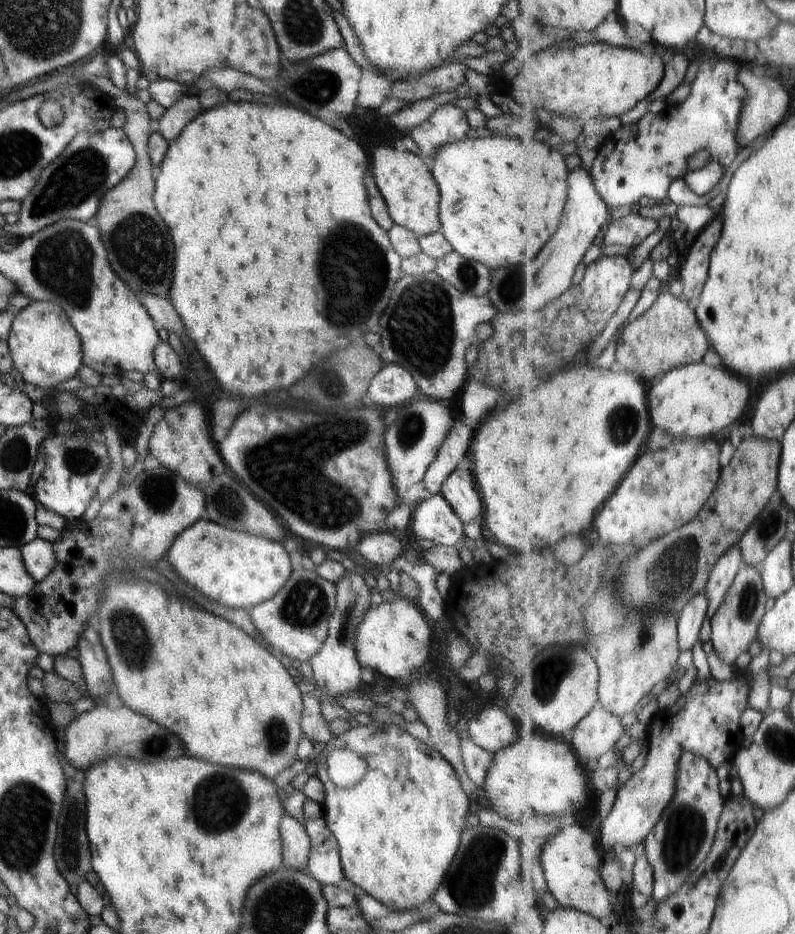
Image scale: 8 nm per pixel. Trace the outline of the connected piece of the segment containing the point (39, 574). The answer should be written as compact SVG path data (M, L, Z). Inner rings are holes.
M40 537L21 548L22 560L28 570L28 574L34 578L34 582L44 580L56 566L56 556L51 542L46 542Z

